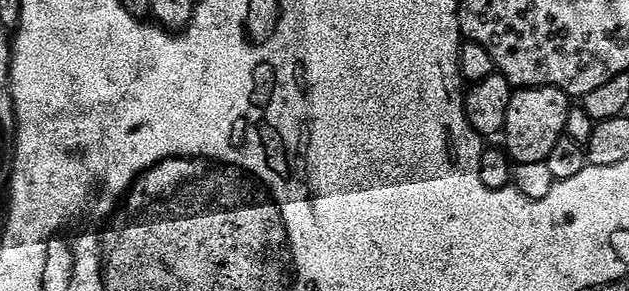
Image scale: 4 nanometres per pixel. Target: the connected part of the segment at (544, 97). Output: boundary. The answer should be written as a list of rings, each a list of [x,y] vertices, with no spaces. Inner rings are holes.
[[[518,89],[506,111],[505,152],[520,165],[546,161],[548,155],[552,155],[552,147],[556,147],[556,143],[565,134],[571,108],[571,98],[561,89]]]

